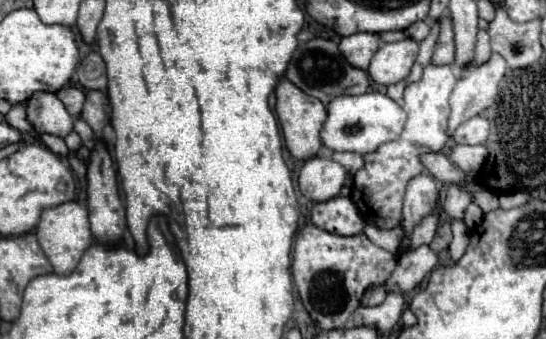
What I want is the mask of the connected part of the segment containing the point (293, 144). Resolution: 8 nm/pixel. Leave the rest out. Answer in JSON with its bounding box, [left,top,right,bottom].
[275,78,327,160]

